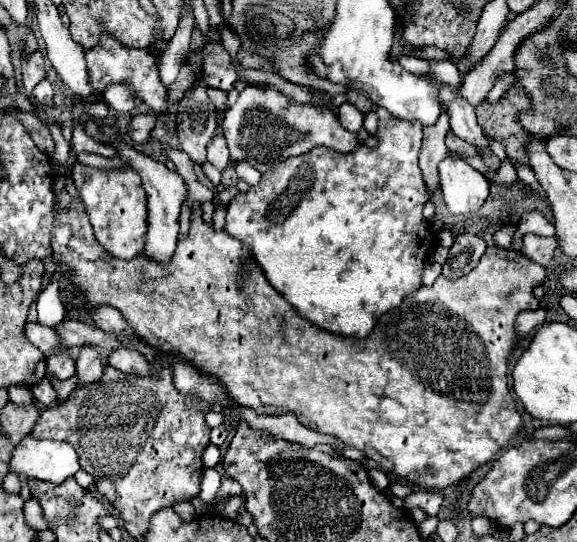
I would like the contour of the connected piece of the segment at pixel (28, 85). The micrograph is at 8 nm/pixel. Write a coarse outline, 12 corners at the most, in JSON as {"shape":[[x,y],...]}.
{"shape":[[24,53],[22,83],[30,93],[46,77],[44,53]]}

